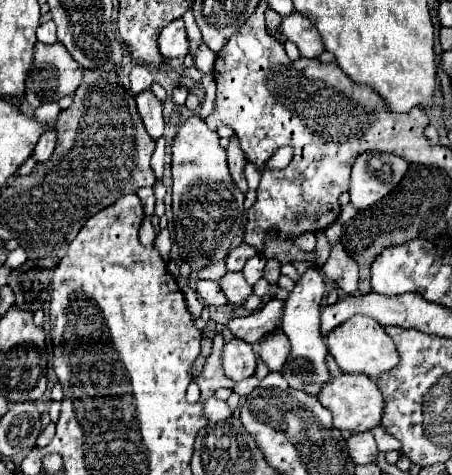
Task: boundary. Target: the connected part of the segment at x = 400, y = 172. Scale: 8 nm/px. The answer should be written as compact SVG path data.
M366 151L356 157L350 175L350 203L356 209L366 209L388 195L404 177L408 163L402 157Z

